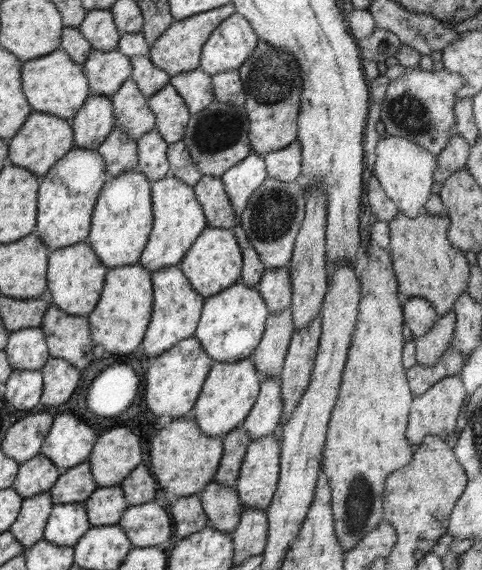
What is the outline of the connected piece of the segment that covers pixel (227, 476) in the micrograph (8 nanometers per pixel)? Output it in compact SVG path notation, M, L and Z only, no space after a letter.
M238 427L221 437L221 440L224 450L213 481L234 487L251 439L244 429Z

